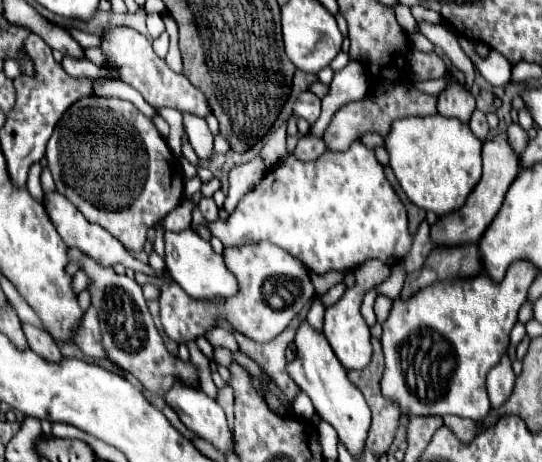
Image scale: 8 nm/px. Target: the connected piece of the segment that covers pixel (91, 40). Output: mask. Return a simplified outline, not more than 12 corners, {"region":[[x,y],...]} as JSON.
{"region":[[74,28],[68,31],[83,48],[99,47],[102,37]]}

